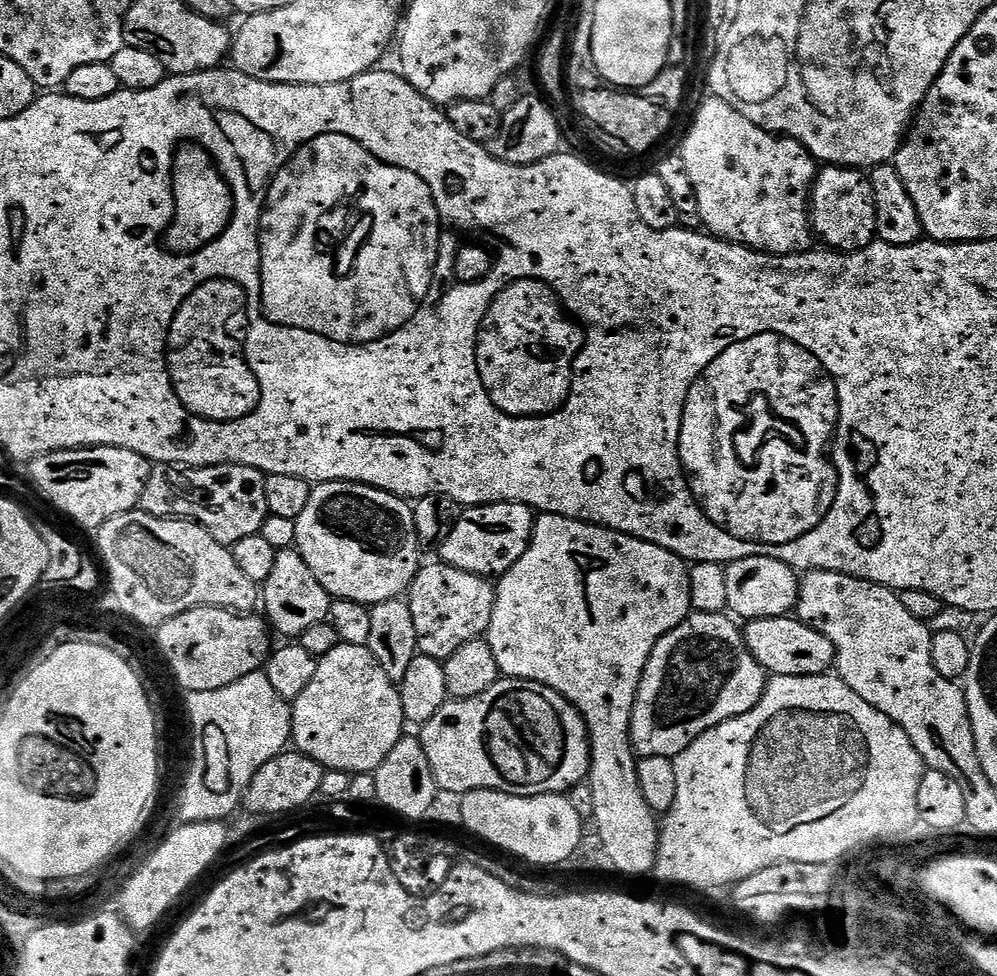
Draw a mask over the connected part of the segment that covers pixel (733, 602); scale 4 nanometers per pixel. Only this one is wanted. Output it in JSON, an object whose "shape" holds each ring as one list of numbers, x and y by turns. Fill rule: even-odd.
{"shape":[[746,558,726,568,726,602,728,612,733,617,741,616,741,621,770,620,780,616,787,616,795,609,800,599,800,580,791,563,784,560,771,560,770,558]]}

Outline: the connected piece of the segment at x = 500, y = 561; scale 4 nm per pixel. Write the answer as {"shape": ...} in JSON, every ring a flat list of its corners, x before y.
{"shape":[[490,504,487,508,474,508,465,518,457,519,450,538,439,548,438,556,447,567,467,576,499,578,510,571,526,554,532,541,534,513,521,504]]}

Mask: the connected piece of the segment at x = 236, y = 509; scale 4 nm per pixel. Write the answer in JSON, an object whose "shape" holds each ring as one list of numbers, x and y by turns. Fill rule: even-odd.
{"shape":[[237,464,199,470,156,466,149,471,138,508,153,516,153,521,195,524,197,528,206,530,214,542,235,546,252,536,259,536,268,520,265,479,264,473,257,468]]}

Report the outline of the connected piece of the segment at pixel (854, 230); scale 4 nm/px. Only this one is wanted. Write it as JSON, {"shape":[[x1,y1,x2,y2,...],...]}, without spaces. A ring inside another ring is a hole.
{"shape":[[821,167,812,186,810,219,813,233,821,236,829,249,843,254,869,248,877,239,871,179,859,168]]}

